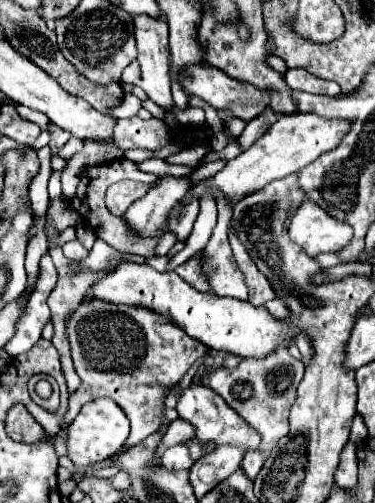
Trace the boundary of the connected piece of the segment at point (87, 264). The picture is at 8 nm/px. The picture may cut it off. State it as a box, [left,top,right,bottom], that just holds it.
[76,240,144,272]

